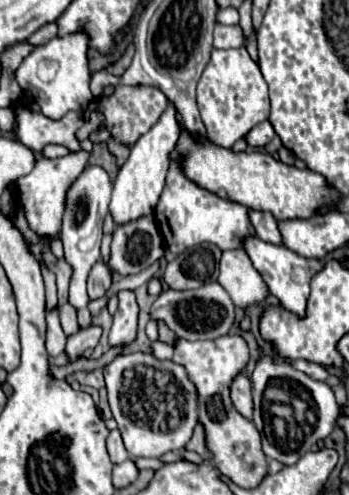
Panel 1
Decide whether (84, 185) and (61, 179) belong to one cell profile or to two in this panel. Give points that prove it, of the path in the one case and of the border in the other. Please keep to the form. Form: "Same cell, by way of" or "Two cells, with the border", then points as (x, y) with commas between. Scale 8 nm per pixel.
Two cells, with the border (60, 235), (66, 193), (71, 184), (87, 166)

